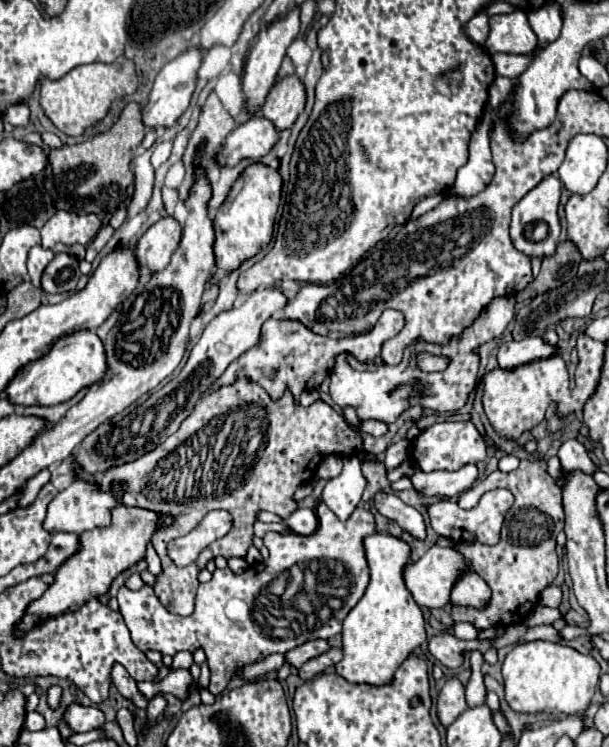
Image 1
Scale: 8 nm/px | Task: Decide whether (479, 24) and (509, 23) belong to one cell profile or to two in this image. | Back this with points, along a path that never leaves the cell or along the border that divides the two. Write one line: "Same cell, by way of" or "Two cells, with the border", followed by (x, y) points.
Two cells, with the border (484, 47), (485, 42), (489, 37), (490, 17)

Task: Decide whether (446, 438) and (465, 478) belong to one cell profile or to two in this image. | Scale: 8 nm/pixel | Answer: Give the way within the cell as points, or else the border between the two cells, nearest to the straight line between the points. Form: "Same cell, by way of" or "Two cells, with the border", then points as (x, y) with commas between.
Two cells, with the border (416, 469), (421, 469), (423, 472), (433, 473), (437, 470), (457, 471), (463, 468), (463, 466), (472, 463), (476, 464)

